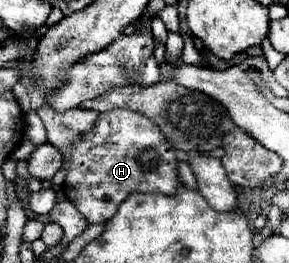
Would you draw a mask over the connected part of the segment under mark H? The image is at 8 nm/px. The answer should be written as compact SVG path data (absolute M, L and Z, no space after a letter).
M111 110L97 116L91 132L73 140L63 190L89 224L103 224L131 192L173 194L177 184L177 158L161 130L143 114Z

